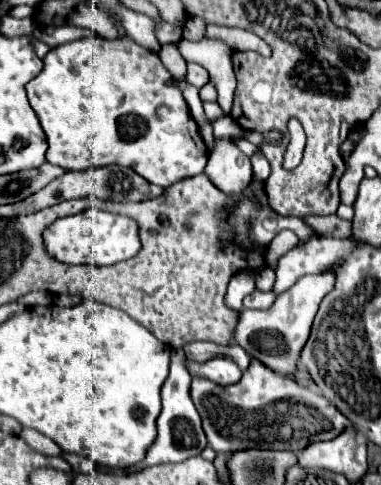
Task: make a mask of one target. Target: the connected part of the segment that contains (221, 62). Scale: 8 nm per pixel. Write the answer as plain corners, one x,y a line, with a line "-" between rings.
207,36
201,42
189,42
183,38
179,42
179,50
185,60
197,62
203,68
207,68
207,72
211,74
211,82
215,82
215,88
219,92
217,104
229,116
233,106
233,92
235,92
235,74
231,62
233,50
227,48
227,44

